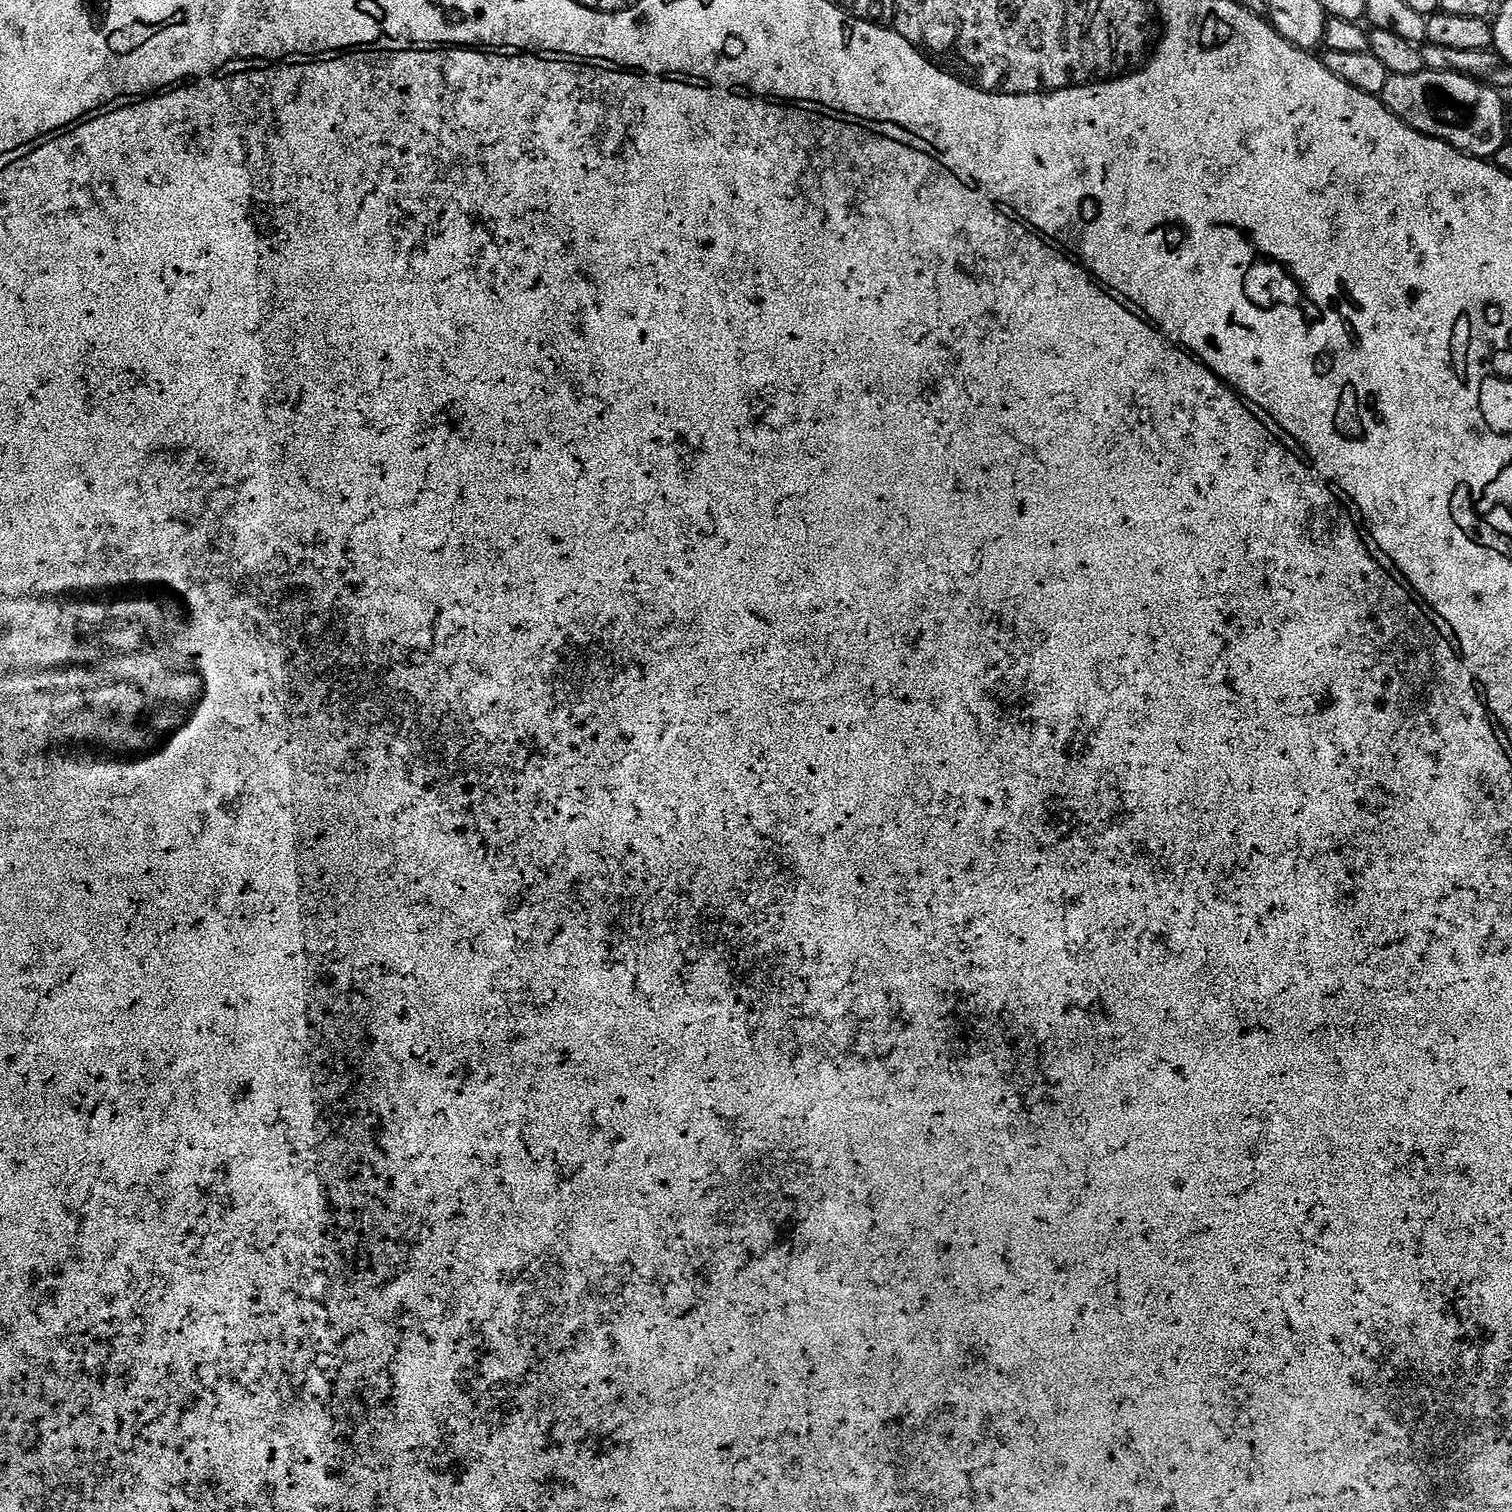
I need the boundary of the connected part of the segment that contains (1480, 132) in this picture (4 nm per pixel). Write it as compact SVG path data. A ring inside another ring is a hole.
M1422 71L1413 76L1389 75L1383 102L1398 119L1415 132L1454 146L1465 156L1495 157L1509 139L1504 100L1499 91L1457 72Z

